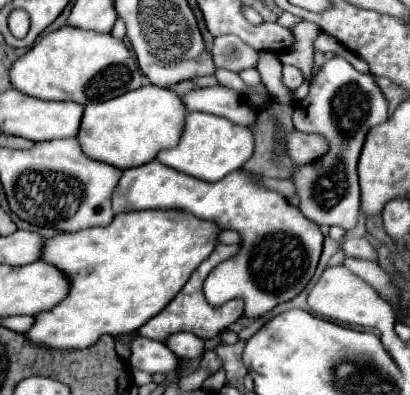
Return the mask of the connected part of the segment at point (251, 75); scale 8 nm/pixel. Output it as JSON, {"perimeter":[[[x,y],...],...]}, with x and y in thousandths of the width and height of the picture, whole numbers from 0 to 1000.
{"perimeter":[[[624,172],[590,177],[590,182],[585,182],[585,197],[590,197],[590,203],[595,203],[595,213],[600,213],[600,218],[610,218],[610,223],[639,218],[639,192],[634,192],[634,182],[629,182]]]}

